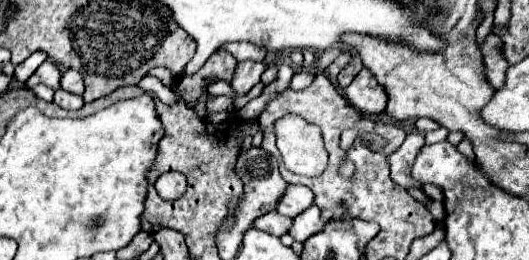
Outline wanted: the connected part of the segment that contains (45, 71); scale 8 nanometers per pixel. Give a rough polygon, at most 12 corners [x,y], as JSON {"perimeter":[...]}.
{"perimeter":[[47,59],[29,79],[27,87],[39,83],[59,89],[61,73]]}

